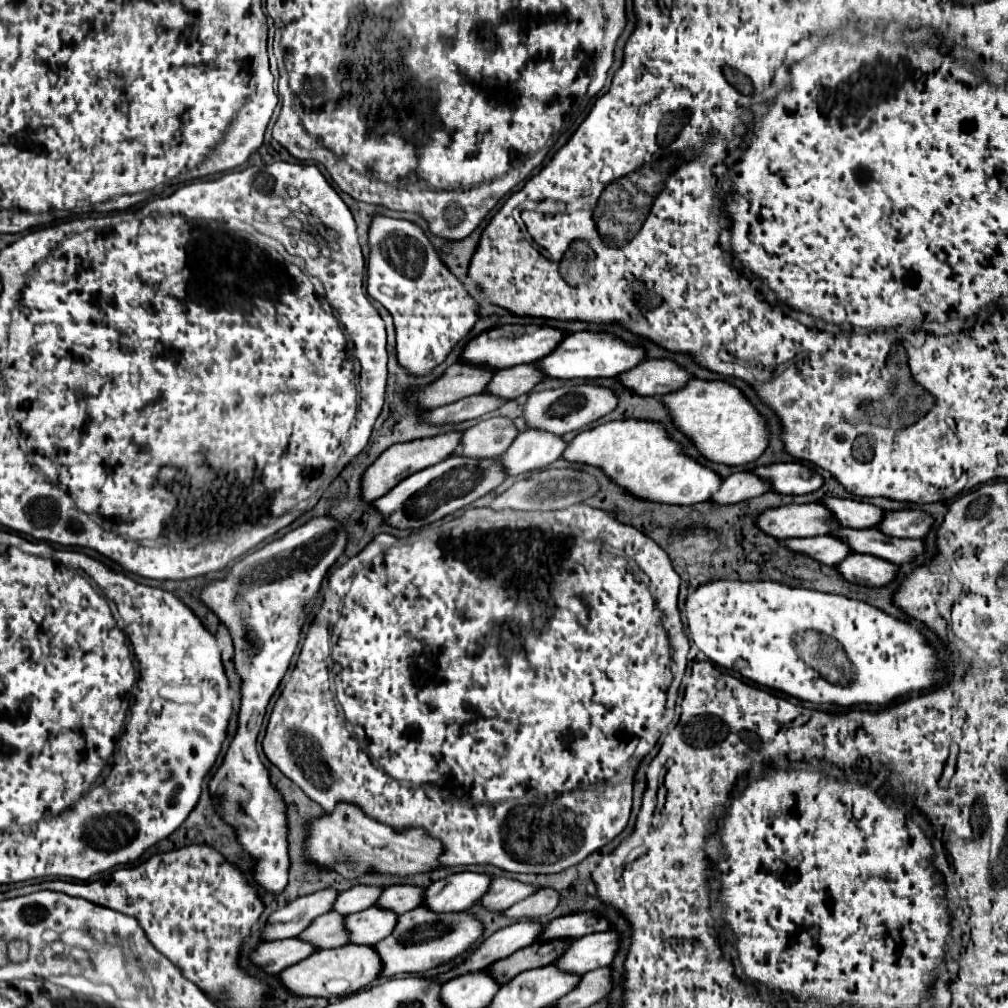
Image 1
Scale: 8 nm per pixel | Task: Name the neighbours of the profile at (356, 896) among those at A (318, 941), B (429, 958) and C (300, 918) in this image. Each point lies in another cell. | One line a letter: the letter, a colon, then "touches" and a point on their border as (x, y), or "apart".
A: touches (337, 912)
B: apart
C: touches (334, 900)

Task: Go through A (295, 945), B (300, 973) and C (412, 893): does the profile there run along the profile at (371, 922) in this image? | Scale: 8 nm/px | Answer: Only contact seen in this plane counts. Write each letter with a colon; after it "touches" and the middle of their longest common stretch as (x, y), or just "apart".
A: apart
B: touches (359, 944)
C: touches (385, 910)

